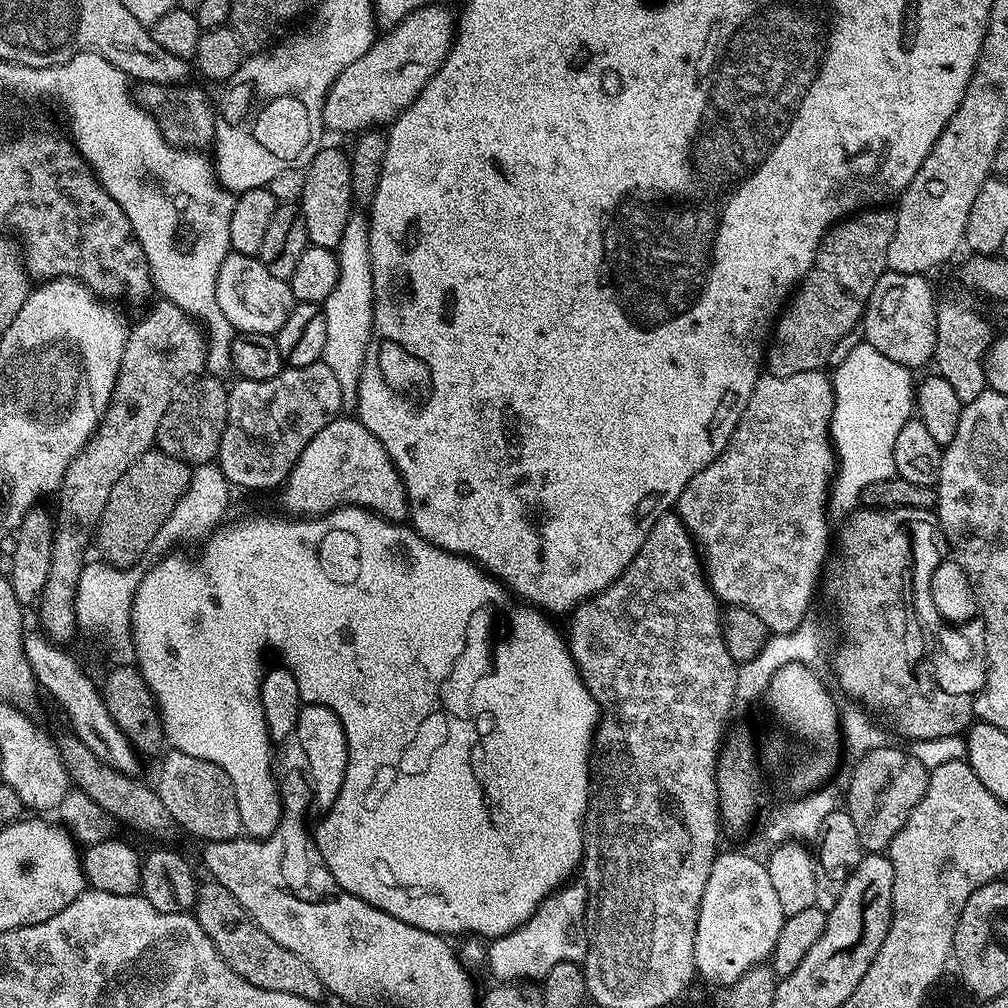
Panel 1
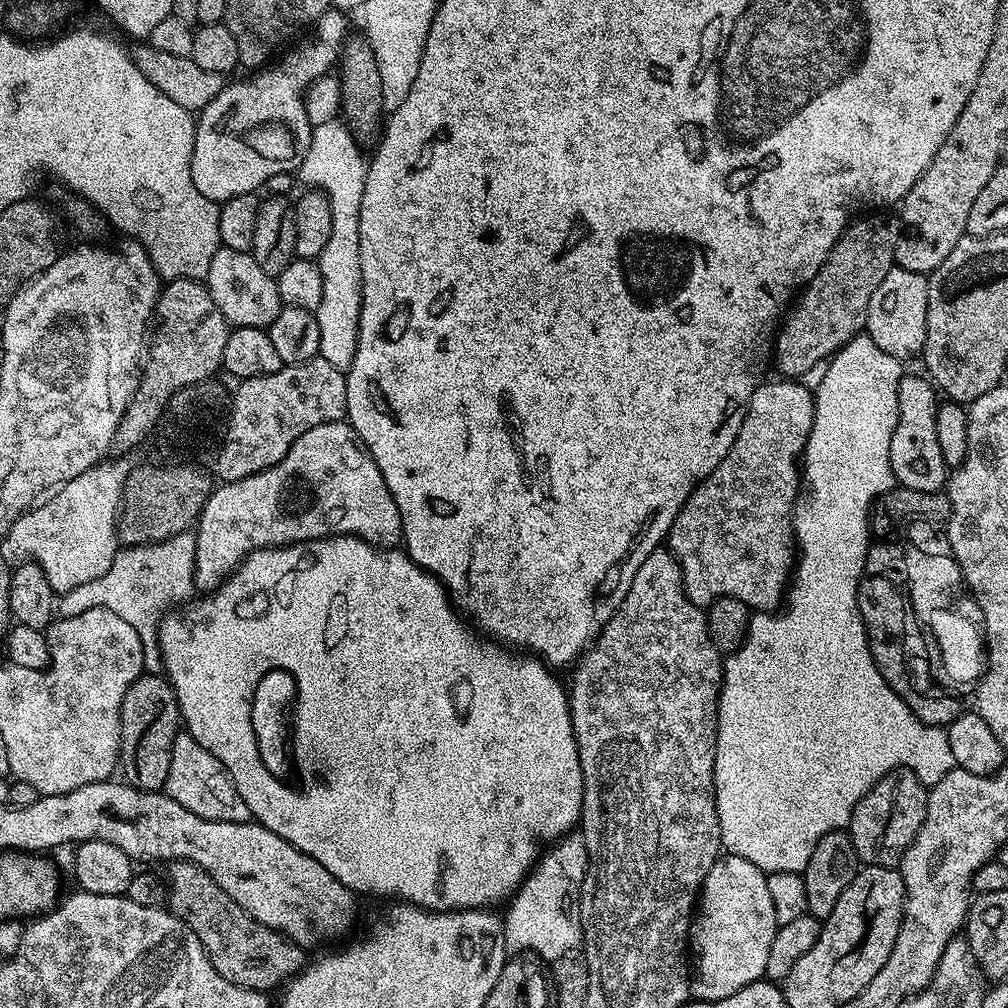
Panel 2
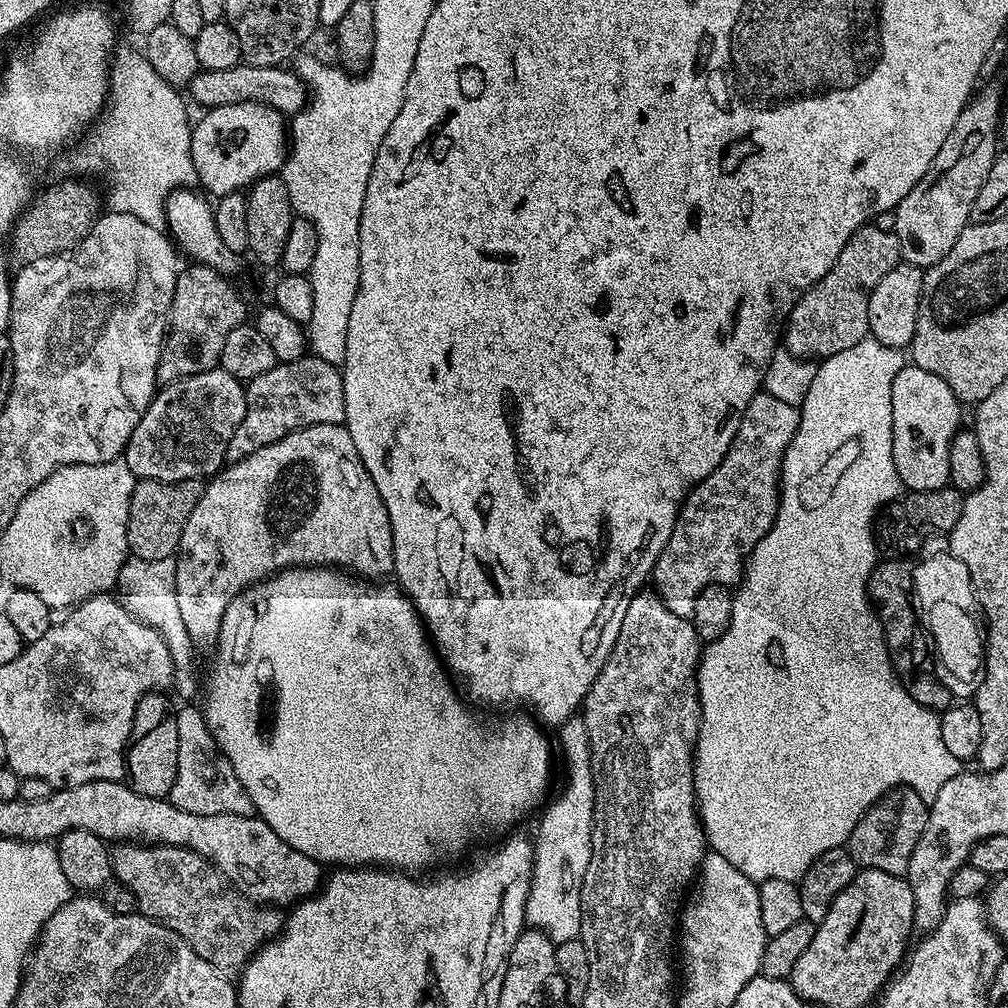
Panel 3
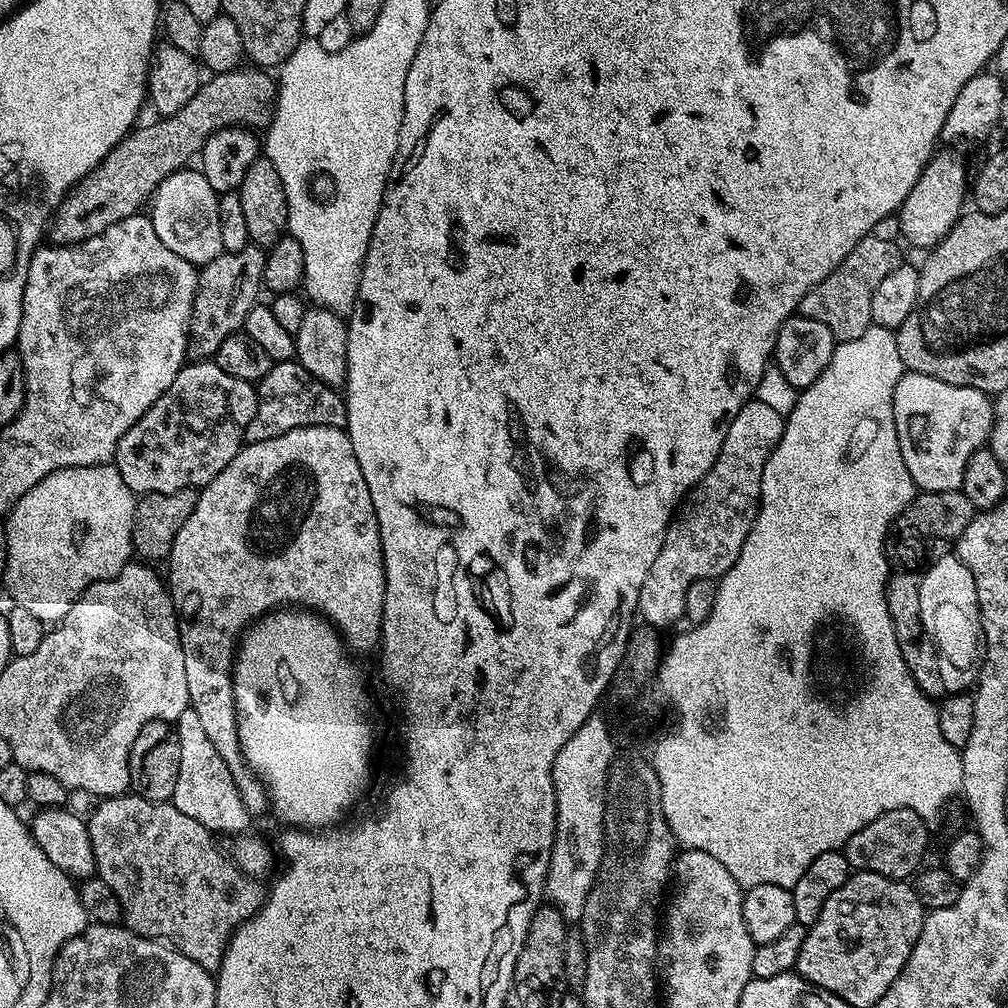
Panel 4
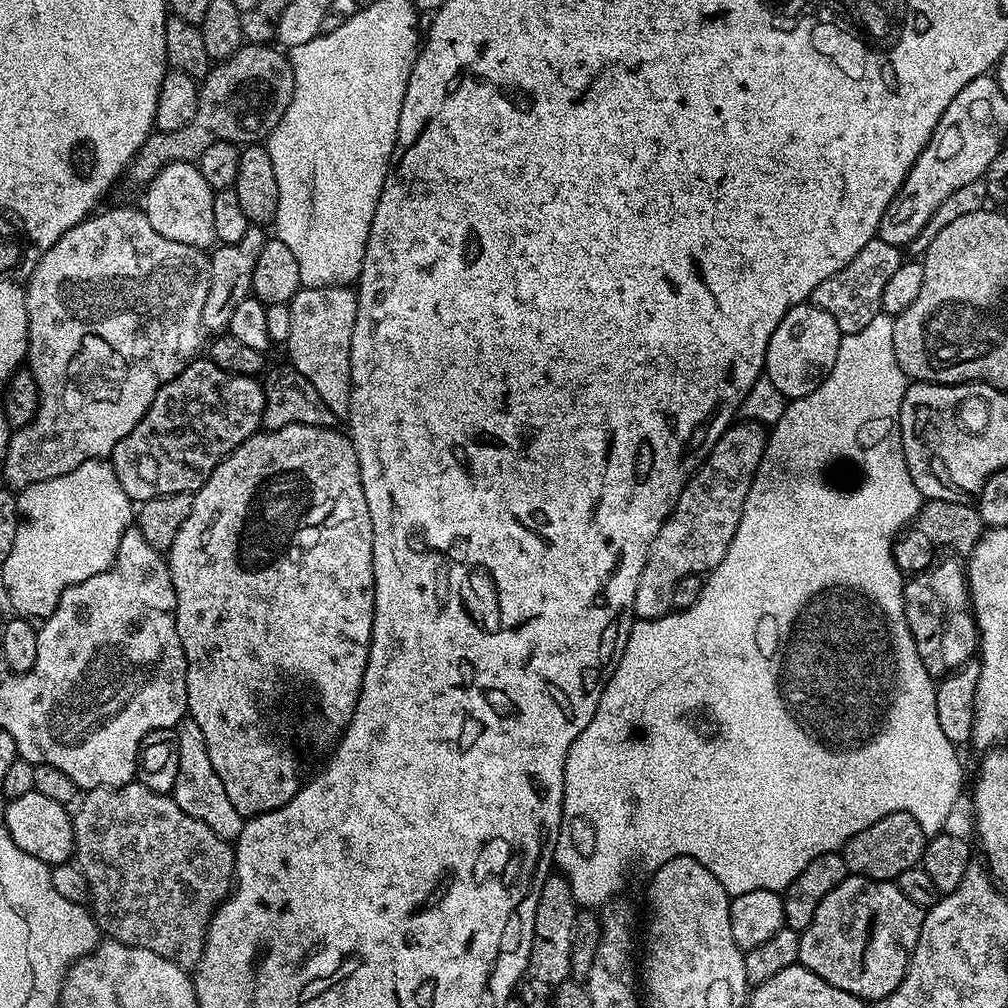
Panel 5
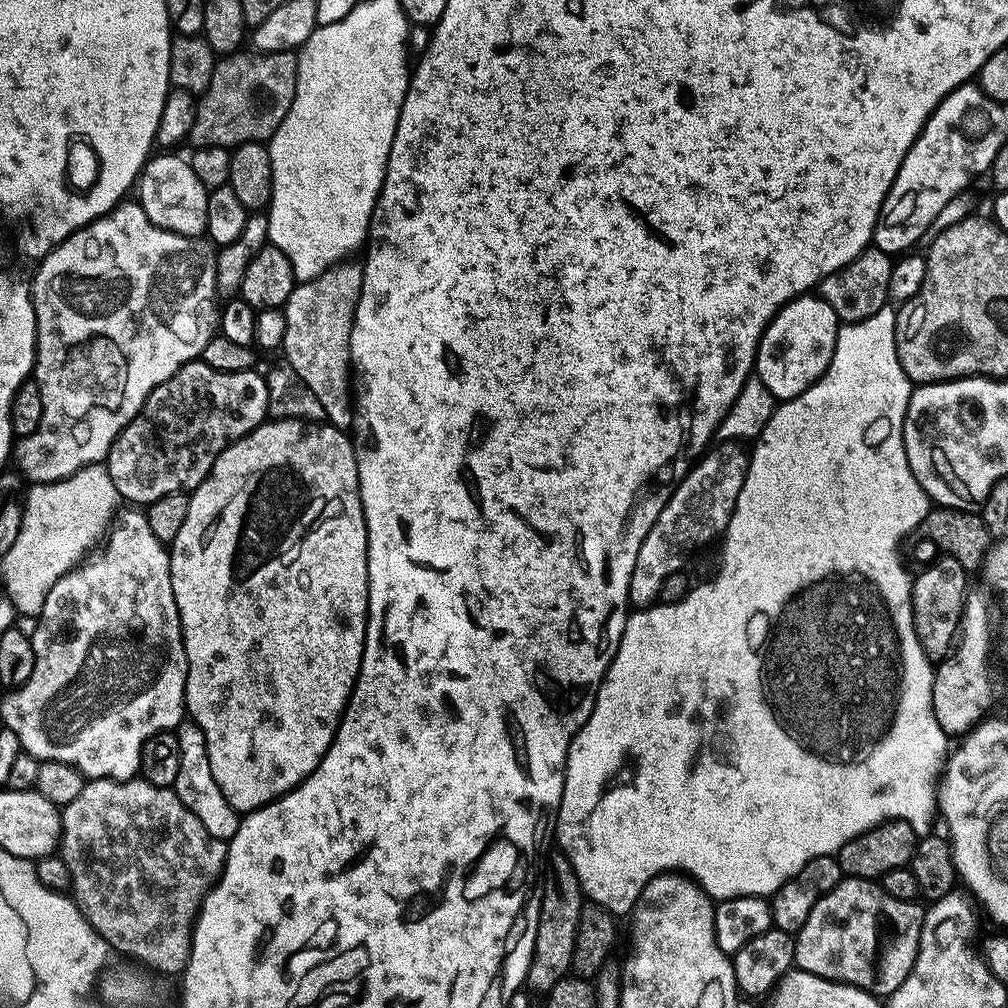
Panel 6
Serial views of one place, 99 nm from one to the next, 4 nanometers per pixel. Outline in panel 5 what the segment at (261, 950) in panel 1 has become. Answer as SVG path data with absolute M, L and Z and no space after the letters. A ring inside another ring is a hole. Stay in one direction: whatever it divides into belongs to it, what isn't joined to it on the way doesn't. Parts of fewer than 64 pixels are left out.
M139 782L123 784L120 788L93 788L83 793L79 801L80 809L75 809L72 817L74 826L74 842L76 851L74 853L74 863L82 870L82 874L88 883L88 895L90 897L90 911L95 919L97 928L109 940L117 940L126 946L138 946L146 950L154 950L154 954L162 954L170 962L180 965L188 970L199 965L204 953L204 943L208 937L208 927L212 921L214 913L220 909L221 904L228 899L236 879L236 853L233 845L229 841L218 838L206 822L198 822L198 818L190 818L182 806L173 800L171 795L155 792Z

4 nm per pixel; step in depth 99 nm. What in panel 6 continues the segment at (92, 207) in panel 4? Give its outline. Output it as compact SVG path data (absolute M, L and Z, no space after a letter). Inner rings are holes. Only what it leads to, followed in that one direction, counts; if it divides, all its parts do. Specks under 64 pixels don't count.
M289 50L287 52L261 52L259 54L251 54L252 56L240 56L241 54L228 54L217 63L214 70L214 78L210 82L210 86L199 97L196 106L196 117L194 118L194 130L192 131L190 140L196 148L209 148L210 146L218 146L219 148L234 149L240 144L254 144L257 142L267 142L272 139L274 133L278 130L278 126L282 122L282 118L286 118L286 114L290 110L290 102L294 102L294 90L296 89L296 79L298 78L298 62L296 61L297 53Z

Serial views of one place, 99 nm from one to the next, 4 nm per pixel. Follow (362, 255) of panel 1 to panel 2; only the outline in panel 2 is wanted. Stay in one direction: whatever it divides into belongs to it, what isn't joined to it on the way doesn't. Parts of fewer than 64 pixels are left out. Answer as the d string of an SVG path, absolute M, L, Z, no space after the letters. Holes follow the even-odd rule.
M337 118L330 122L315 125L312 130L312 141L306 150L306 158L298 169L300 180L312 190L319 190L328 197L332 225L330 238L326 247L318 258L322 270L322 302L316 307L315 314L318 318L318 338L320 339L320 354L330 362L330 366L338 366L346 370L354 362L354 354L358 346L358 318L362 310L362 270L360 269L360 255L358 254L358 214L362 206L362 190L366 186L368 166L366 156L360 153L361 145L353 136L351 129L343 119Z

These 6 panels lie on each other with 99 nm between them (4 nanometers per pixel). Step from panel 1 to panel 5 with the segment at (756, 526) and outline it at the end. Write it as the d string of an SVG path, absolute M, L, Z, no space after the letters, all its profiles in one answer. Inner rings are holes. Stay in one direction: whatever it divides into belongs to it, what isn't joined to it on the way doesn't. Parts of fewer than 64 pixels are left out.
M755 422L733 423L718 438L712 453L686 482L672 515L666 518L650 546L646 566L638 578L638 590L634 590L634 613L639 619L653 620L668 615L673 611L674 586L682 578L707 574L726 558L766 445L765 425Z

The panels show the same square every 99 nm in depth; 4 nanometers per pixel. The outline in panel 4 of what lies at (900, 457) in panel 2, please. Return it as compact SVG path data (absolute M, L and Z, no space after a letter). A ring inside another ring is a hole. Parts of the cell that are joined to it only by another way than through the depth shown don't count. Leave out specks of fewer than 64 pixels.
M905 371L898 386L894 386L894 422L898 430L898 446L902 450L902 462L906 462L906 470L910 470L910 478L920 492L960 491L962 474L966 474L966 462L970 462L970 454L989 443L993 411L994 404L989 393L942 382L926 374Z

